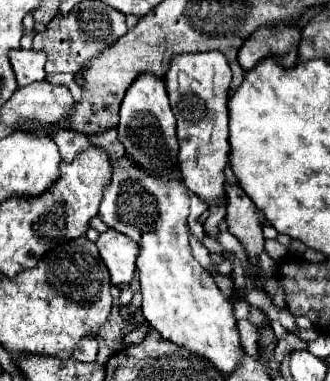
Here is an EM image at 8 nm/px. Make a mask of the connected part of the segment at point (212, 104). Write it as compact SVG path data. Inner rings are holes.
M203 52L203 54L179 54L171 60L167 72L167 94L171 100L173 114L177 118L177 136L179 136L179 166L183 172L183 182L195 194L199 194L209 206L223 202L225 204L225 166L229 162L229 128L227 128L227 92L231 84L231 68L227 58L221 52Z

